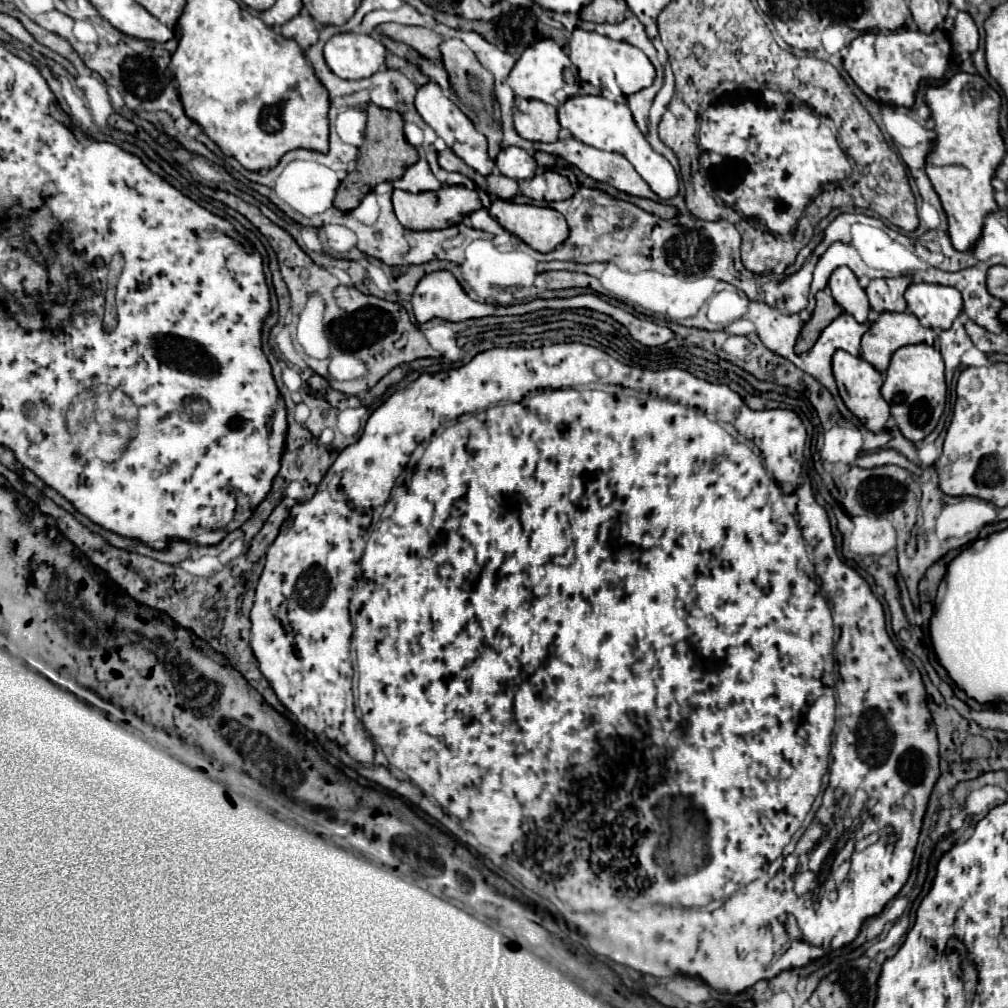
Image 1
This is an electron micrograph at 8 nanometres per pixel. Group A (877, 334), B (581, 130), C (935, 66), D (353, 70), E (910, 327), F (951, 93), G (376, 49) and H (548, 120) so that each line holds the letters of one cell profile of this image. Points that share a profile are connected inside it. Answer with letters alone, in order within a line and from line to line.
A E
B
C
D G
F
H

